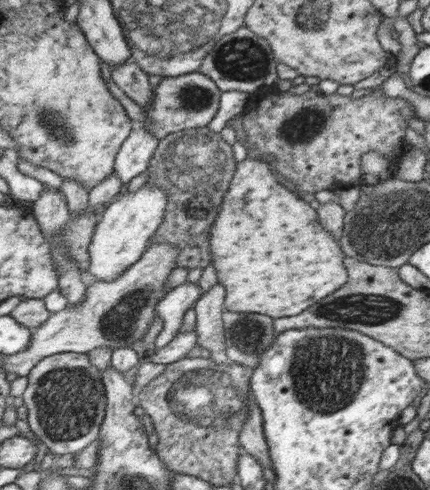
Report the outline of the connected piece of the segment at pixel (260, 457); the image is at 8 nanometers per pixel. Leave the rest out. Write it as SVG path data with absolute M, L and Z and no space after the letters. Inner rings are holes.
M256 402L250 407L250 415L239 431L239 441L244 452L250 453L262 467L272 468L268 445L263 431L262 415Z

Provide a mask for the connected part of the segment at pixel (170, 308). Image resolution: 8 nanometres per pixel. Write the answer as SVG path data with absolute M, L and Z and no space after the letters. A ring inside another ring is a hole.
M188 282L170 289L156 305L157 314L163 320L163 329L155 340L153 349L161 350L172 339L184 321L185 312L196 304L202 294L202 289L198 283Z

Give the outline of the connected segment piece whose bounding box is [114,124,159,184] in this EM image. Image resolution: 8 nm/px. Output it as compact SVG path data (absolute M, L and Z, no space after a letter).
M135 124L128 139L117 153L114 172L122 184L129 183L132 178L136 178L149 168L148 162L159 141L145 129L142 124Z

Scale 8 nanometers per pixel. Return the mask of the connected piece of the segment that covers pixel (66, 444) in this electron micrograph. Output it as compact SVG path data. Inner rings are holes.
M64 352L47 358L42 358L28 377L28 386L23 392L23 400L28 409L27 421L33 434L40 439L41 446L49 448L57 456L72 456L86 446L98 440L100 424L104 420L107 398L102 374L98 368L88 360L88 354Z

